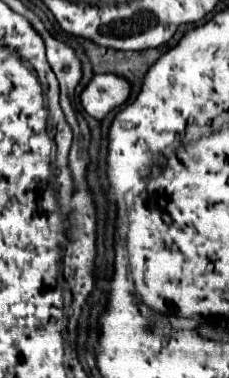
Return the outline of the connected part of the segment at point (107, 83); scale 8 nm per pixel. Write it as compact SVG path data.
M97 74L81 92L81 104L85 112L97 120L103 120L111 110L125 104L131 94L131 84L117 74Z

